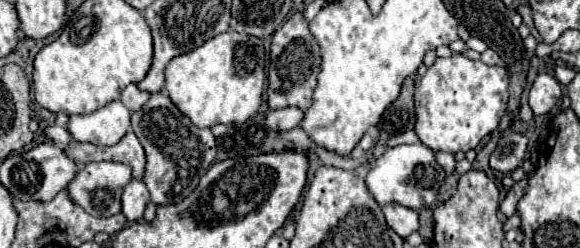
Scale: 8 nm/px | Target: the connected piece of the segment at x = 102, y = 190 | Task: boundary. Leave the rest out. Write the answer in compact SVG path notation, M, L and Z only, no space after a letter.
M88 163L76 171L66 191L92 217L110 217L120 213L122 187L130 179L132 171L124 163Z

